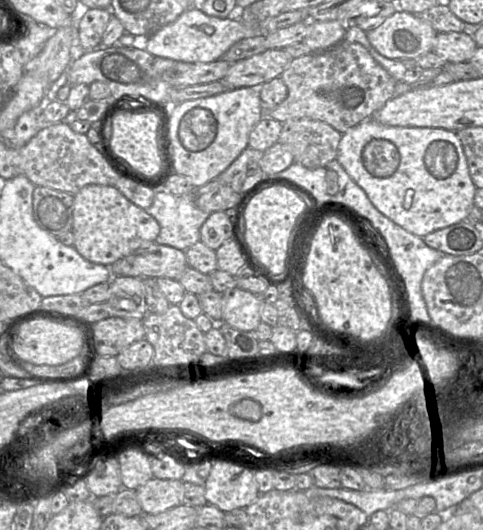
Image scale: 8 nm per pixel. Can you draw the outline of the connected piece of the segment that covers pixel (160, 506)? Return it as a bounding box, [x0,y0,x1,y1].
[136,477,183,514]

